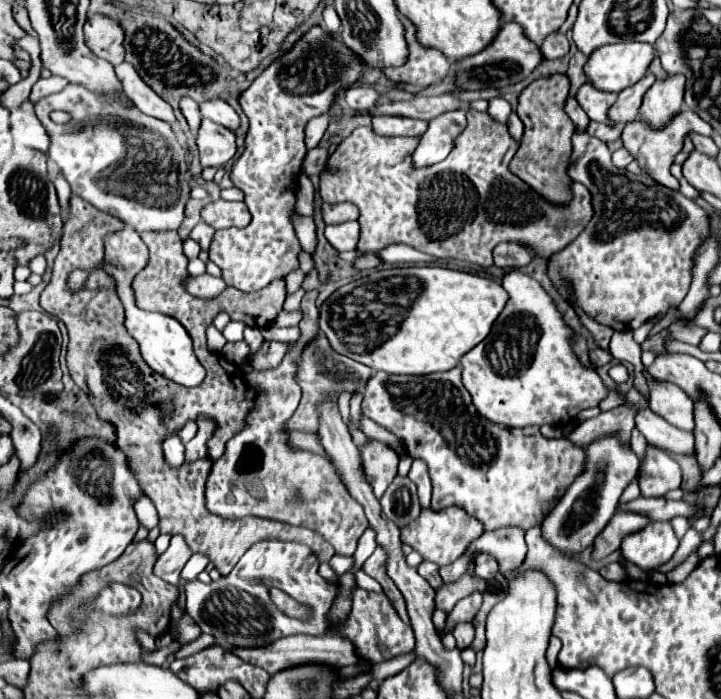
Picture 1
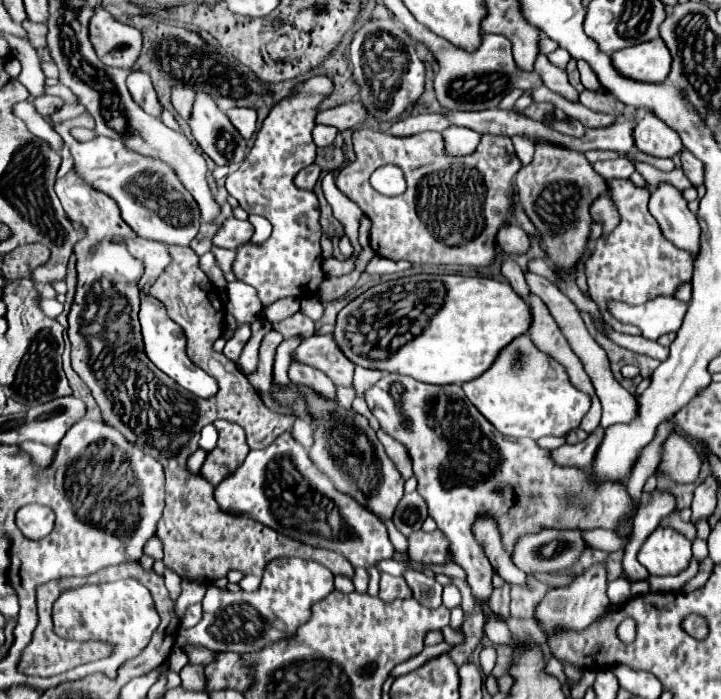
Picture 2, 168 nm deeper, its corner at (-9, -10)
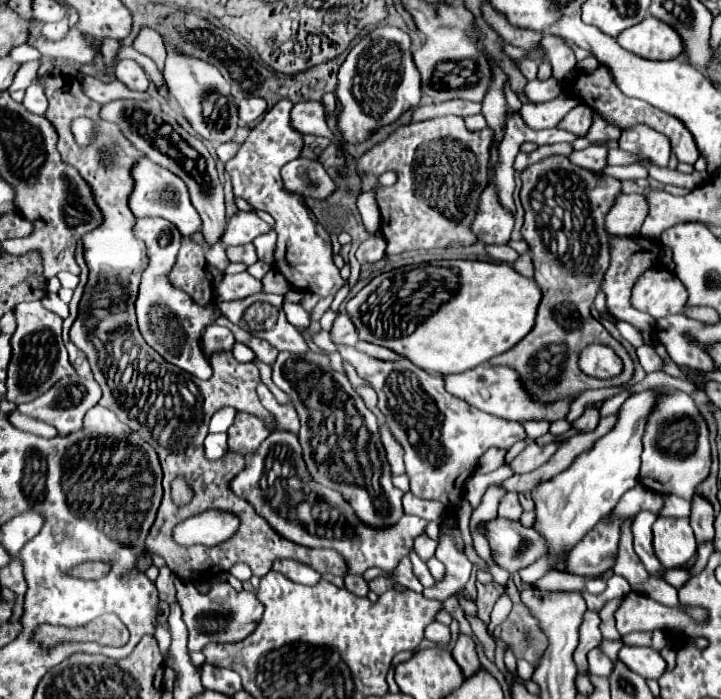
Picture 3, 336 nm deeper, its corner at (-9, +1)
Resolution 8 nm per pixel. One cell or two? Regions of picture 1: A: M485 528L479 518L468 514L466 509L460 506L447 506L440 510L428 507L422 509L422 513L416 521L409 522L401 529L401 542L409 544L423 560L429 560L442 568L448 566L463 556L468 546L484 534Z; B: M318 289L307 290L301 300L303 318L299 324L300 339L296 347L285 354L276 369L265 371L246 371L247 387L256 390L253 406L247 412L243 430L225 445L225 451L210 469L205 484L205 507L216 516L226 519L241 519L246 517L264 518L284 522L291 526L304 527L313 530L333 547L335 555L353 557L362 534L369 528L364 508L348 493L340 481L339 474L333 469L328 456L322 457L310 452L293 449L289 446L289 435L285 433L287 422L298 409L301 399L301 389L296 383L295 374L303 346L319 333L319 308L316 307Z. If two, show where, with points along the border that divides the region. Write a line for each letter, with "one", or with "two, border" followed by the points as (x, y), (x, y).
A: one
B: one

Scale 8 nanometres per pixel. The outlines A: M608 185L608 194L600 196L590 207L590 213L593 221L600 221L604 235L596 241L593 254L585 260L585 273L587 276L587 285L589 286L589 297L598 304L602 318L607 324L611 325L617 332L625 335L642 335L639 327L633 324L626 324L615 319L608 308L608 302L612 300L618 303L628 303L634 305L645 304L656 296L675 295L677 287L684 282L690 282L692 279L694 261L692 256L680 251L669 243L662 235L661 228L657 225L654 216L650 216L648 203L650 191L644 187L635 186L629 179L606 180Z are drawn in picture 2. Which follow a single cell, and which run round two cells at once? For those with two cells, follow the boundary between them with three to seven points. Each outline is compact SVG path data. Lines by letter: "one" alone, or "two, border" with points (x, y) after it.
A: two, border (608, 193), (616, 205), (620, 220), (609, 233), (604, 235)

